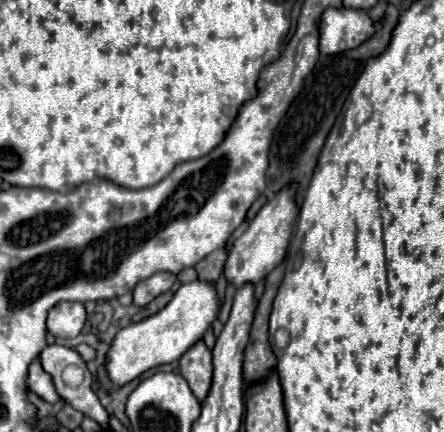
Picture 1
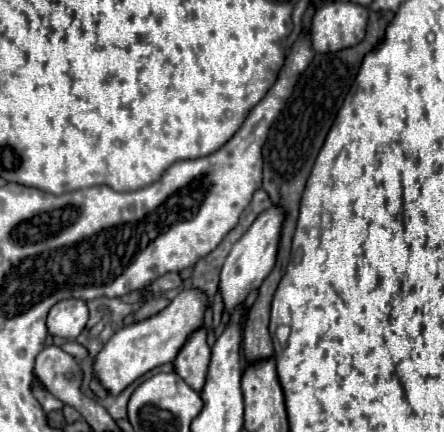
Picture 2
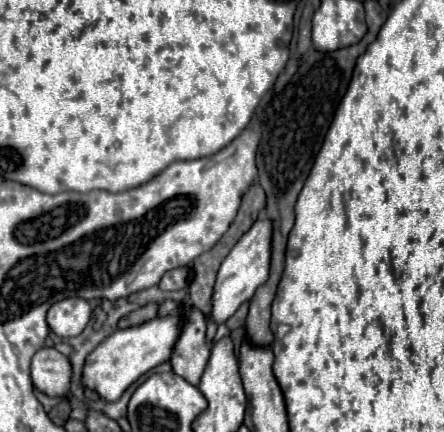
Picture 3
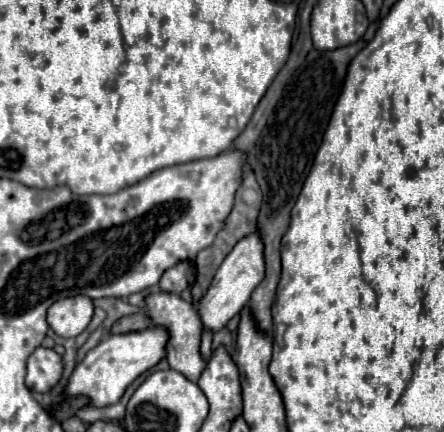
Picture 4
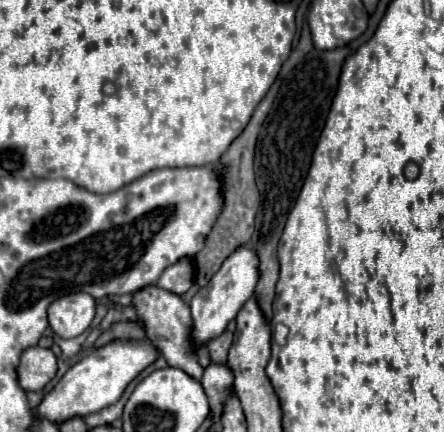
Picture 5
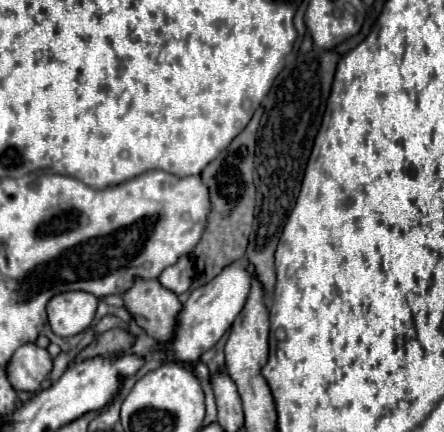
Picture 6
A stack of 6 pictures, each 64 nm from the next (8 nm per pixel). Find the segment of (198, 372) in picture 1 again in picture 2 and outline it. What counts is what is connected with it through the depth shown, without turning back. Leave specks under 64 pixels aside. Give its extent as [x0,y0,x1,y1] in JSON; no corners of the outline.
[174,328,210,394]

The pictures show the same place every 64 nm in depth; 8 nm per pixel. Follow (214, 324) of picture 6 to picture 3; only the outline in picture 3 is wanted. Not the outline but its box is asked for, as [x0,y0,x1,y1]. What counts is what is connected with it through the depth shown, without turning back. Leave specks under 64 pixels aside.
[210,218,272,324]

